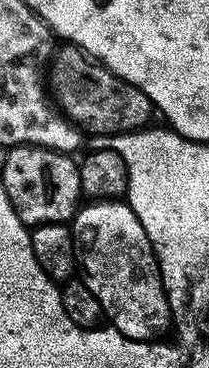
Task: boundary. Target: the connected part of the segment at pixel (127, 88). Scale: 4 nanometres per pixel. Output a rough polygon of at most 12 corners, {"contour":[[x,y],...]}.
{"contour":[[73,45],[52,91],[75,127],[129,136],[151,122],[140,88]]}

